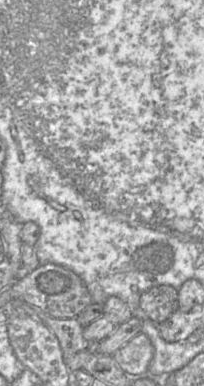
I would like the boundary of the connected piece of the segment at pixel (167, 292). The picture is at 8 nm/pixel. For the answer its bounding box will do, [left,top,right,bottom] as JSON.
[140,285,178,323]

